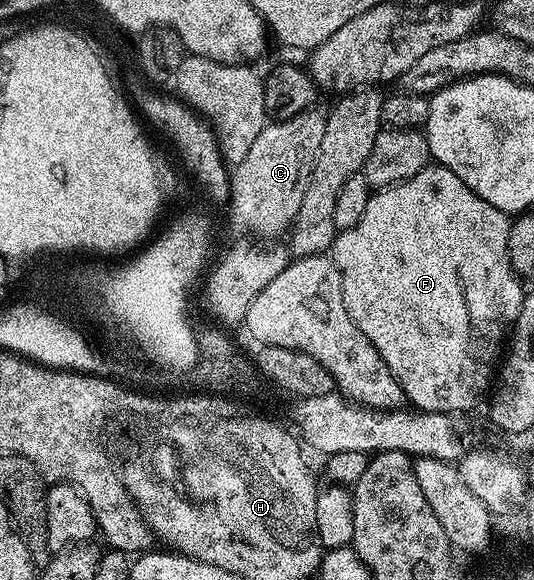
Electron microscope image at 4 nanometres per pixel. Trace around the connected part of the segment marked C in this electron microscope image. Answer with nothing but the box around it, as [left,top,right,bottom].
[229,108,326,234]

